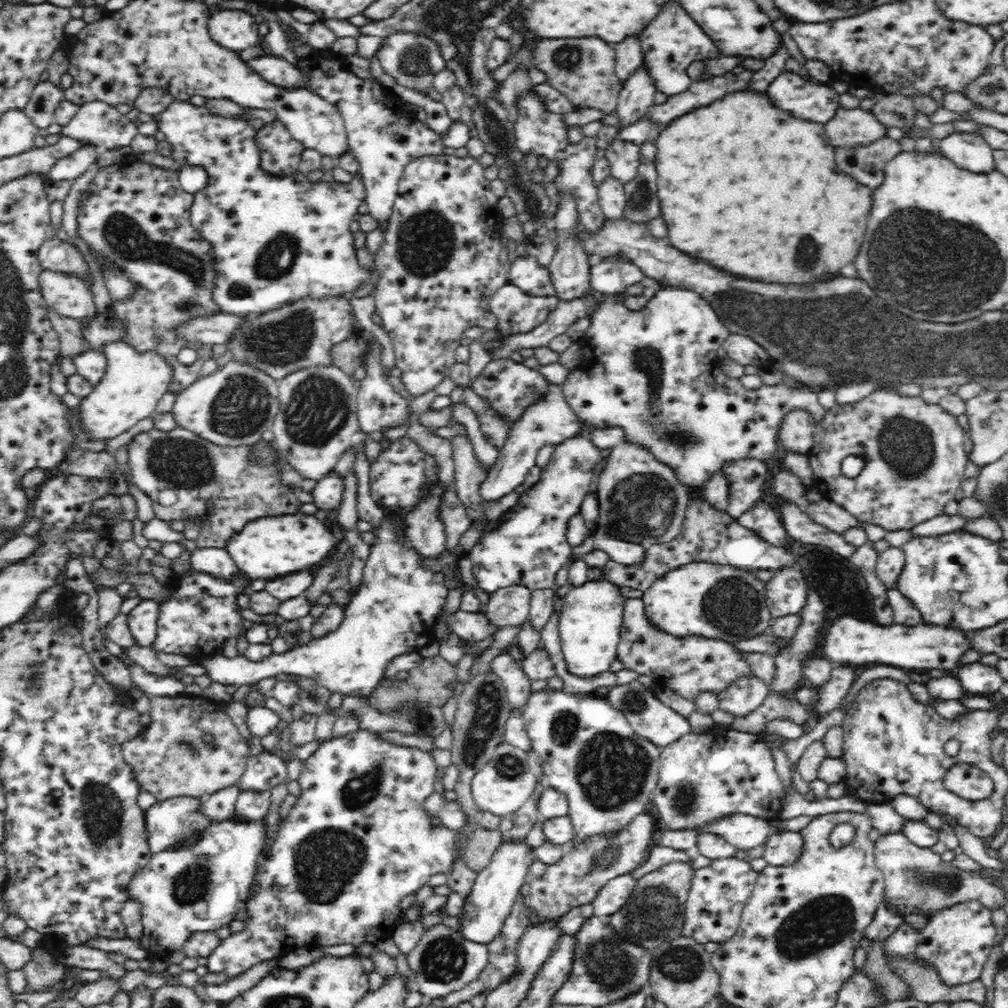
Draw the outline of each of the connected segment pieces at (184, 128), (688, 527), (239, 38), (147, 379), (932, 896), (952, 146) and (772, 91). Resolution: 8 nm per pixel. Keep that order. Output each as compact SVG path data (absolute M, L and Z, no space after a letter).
M174 100L172 104L168 106L163 112L160 112L160 114L156 114L153 117L155 122L157 123L158 130L162 131L162 133L165 133L166 140L169 140L169 142L173 143L174 147L174 153L171 155L172 158L174 158L181 166L201 166L206 169L206 172L208 172L209 180L206 187L204 187L202 190L197 190L194 195L195 204L192 206L191 209L191 222L194 228L199 230L199 233L201 234L202 238L208 240L209 243L212 243L212 247L214 247L214 260L215 260L215 267L216 272L218 273L218 280L216 280L216 292L215 297L216 300L219 301L220 307L222 307L222 311L226 312L232 312L236 314L248 314L248 313L254 313L254 314L261 314L265 311L271 311L272 309L279 309L283 306L286 306L288 304L294 304L294 302L298 302L298 300L324 300L324 298L334 298L334 296L343 296L343 294L350 295L352 291L354 291L356 288L359 288L360 284L364 282L363 286L367 286L366 282L370 279L370 271L367 271L366 269L362 269L359 267L359 259L358 259L358 253L353 245L353 236L352 233L349 231L349 225L353 221L353 217L355 214L358 213L358 207L362 204L362 202L365 201L366 198L366 187L364 186L364 177L362 174L360 174L360 171L355 172L353 174L353 179L348 183L340 183L338 181L332 181L332 182L326 182L326 181L317 181L312 182L309 179L307 179L306 176L303 174L300 174L296 172L294 176L288 176L283 178L277 178L276 176L269 176L268 174L265 174L265 172L261 172L259 170L259 158L258 158L258 151L256 151L256 147L254 147L254 142L252 141L252 136L255 130L248 125L248 123L244 120L232 120L232 119L226 119L221 118L220 116L212 115L204 106L194 106L194 104L191 104L190 101L187 100Z
M693 500L688 503L680 534L670 540L660 541L658 544L644 543L644 558L640 562L623 564L609 559L602 568L602 579L616 588L628 587L644 591L654 580L658 580L666 572L690 562L727 565L745 571L797 567L796 557L792 555L792 552L772 547L765 540L754 535L752 531L740 526L730 513L714 512L713 508L710 508L705 502Z
M225 6L208 18L208 30L212 40L230 50L244 50L258 40L252 16L244 10L226 10Z
M122 340L103 342L97 347L106 359L106 368L95 384L78 402L75 428L90 442L104 442L130 430L137 422L148 418L158 400L167 392L171 368L155 352L139 354Z
M901 831L885 832L876 840L873 847L875 861L884 877L884 900L883 905L888 912L894 916L900 916L902 919L906 916L920 915L931 919L938 912L947 908L952 908L955 904L970 902L976 900L982 904L991 907L994 903L1003 904L1001 892L988 879L979 872L960 868L954 865L953 860L944 860L942 853L934 852L928 846L919 846L911 842Z
M952 132L940 140L939 152L960 168L986 172L994 167L990 146L972 132Z
M782 70L764 90L764 96L768 98L768 102L778 108L788 112L794 118L800 120L810 120L810 122L823 123L826 122L835 112L839 105L839 94L829 84L806 80L802 78L798 72L794 70Z

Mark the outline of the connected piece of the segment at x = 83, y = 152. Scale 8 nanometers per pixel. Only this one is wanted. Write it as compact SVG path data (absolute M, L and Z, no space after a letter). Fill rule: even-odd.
M94 145L80 148L77 152L54 162L47 170L47 175L51 182L59 180L72 182L74 178L82 176L82 174L88 170L88 166L99 157L100 154L98 154L98 150Z

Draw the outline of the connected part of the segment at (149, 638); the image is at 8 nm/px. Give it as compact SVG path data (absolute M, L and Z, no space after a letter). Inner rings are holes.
M142 598L142 600L126 614L128 631L134 643L144 646L152 644L157 630L157 616L158 603L148 598Z

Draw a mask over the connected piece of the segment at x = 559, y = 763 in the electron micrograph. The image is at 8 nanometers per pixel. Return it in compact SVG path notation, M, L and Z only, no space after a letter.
M535 687L527 698L524 713L532 749L542 759L544 784L564 793L567 800L567 817L573 835L566 850L584 847L596 836L616 834L644 814L646 804L652 803L653 790L659 779L661 746L636 734L620 710L594 695L572 697L560 690Z

